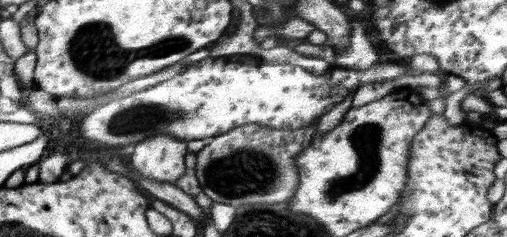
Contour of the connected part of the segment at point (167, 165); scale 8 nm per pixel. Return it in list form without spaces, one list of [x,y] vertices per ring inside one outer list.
[[[155,134],[135,144],[129,160],[143,177],[173,184],[185,173],[186,153],[186,140]]]

